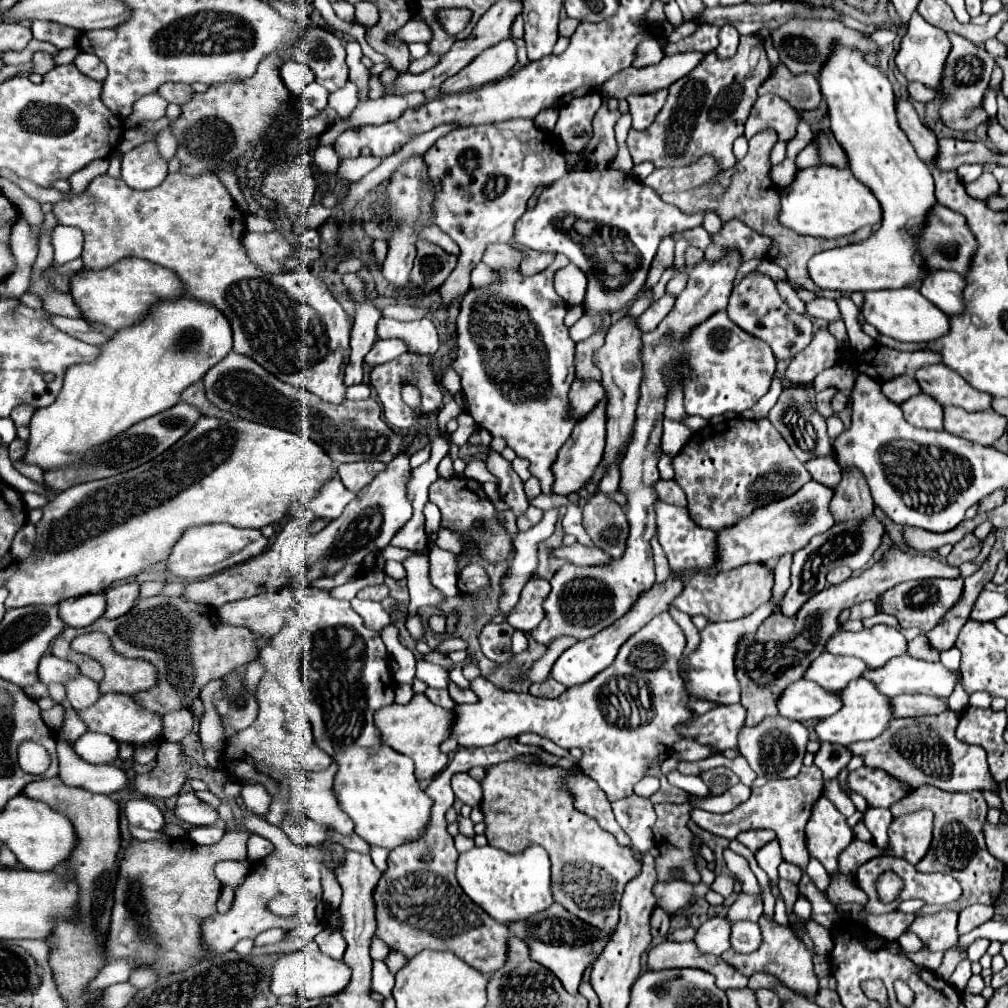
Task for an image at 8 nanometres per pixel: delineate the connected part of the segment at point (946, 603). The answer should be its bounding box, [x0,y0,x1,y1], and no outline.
[876,578,962,634]

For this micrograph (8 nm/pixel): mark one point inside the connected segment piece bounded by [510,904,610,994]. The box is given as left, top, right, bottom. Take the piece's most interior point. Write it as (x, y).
(558, 940)

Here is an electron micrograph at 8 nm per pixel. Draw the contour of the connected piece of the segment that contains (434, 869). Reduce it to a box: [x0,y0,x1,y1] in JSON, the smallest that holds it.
[374,738,578,974]

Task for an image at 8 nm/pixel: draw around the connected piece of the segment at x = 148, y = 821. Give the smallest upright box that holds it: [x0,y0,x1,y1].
[124,798,164,830]

